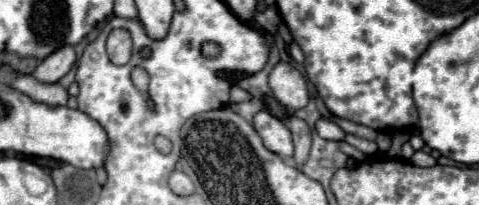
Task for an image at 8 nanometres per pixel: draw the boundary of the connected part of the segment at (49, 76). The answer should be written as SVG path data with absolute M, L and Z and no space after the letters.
M63 46L59 48L59 52L53 52L43 62L39 62L33 76L43 84L55 84L71 70L73 64L75 64L75 50Z

